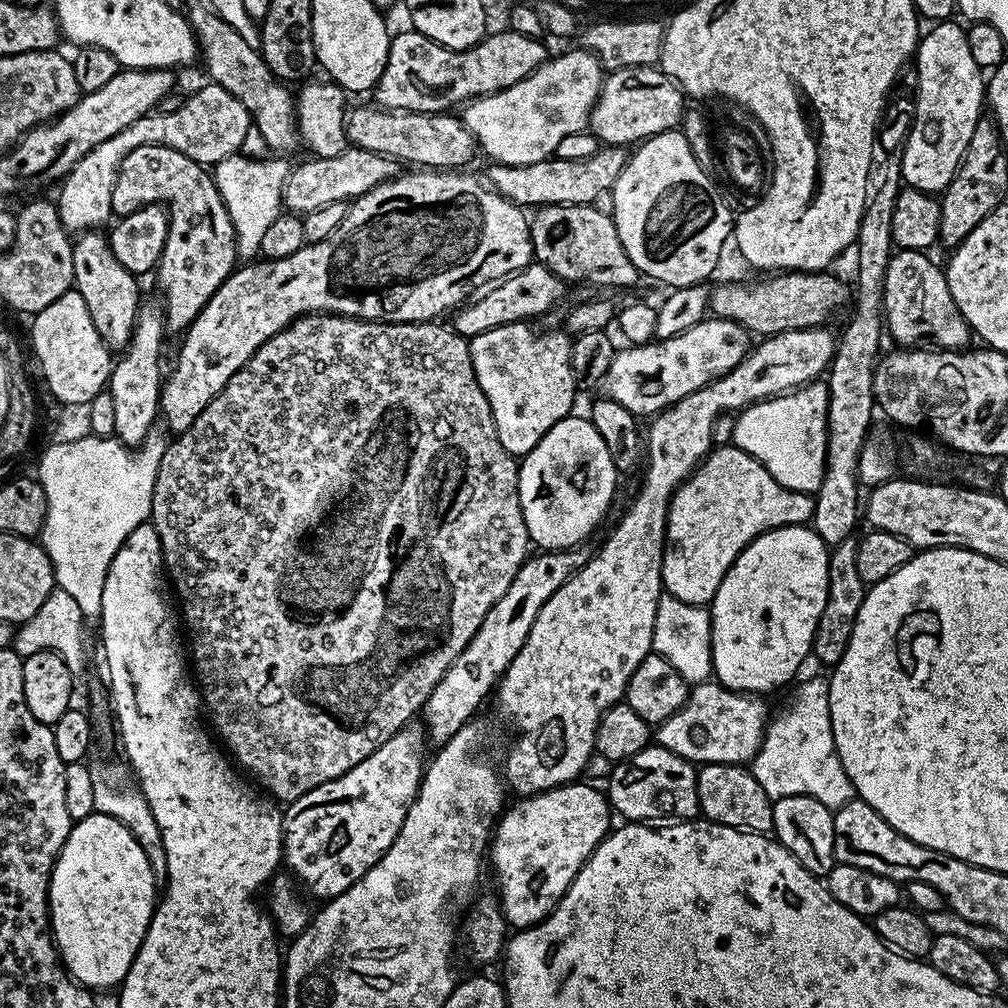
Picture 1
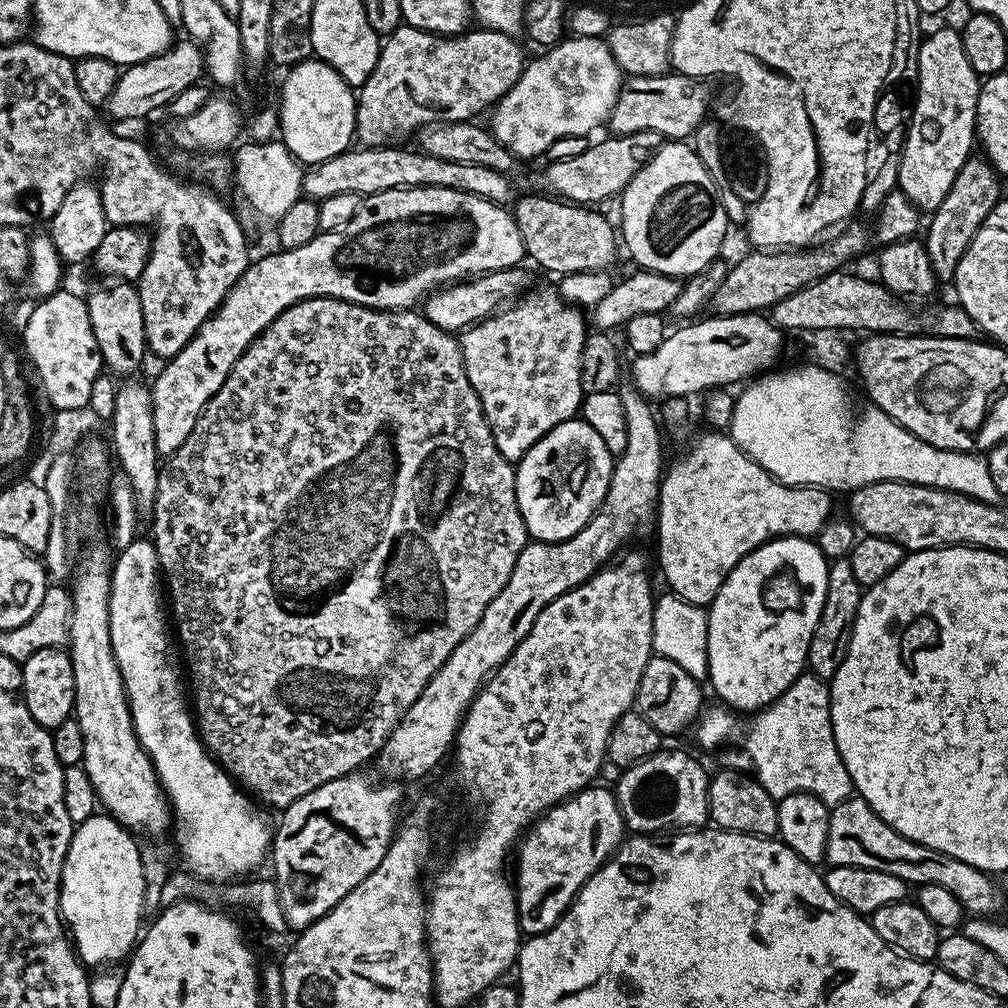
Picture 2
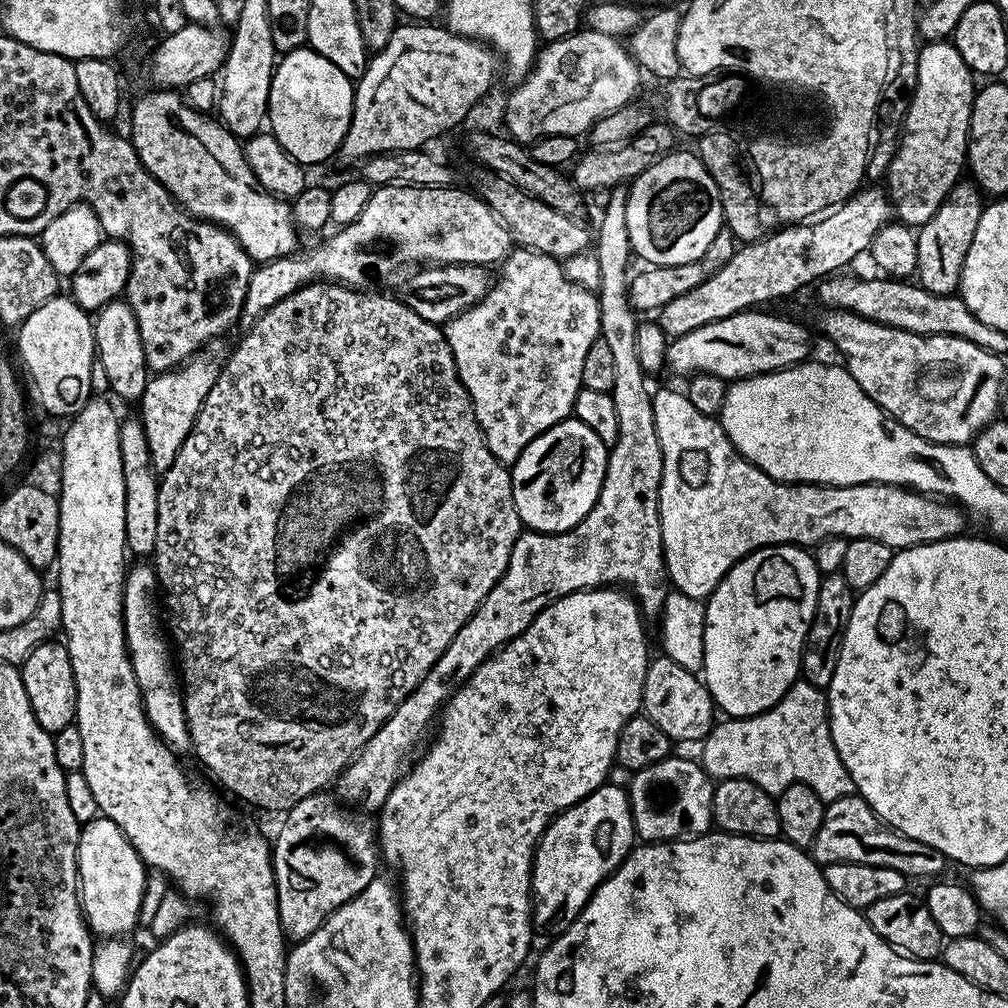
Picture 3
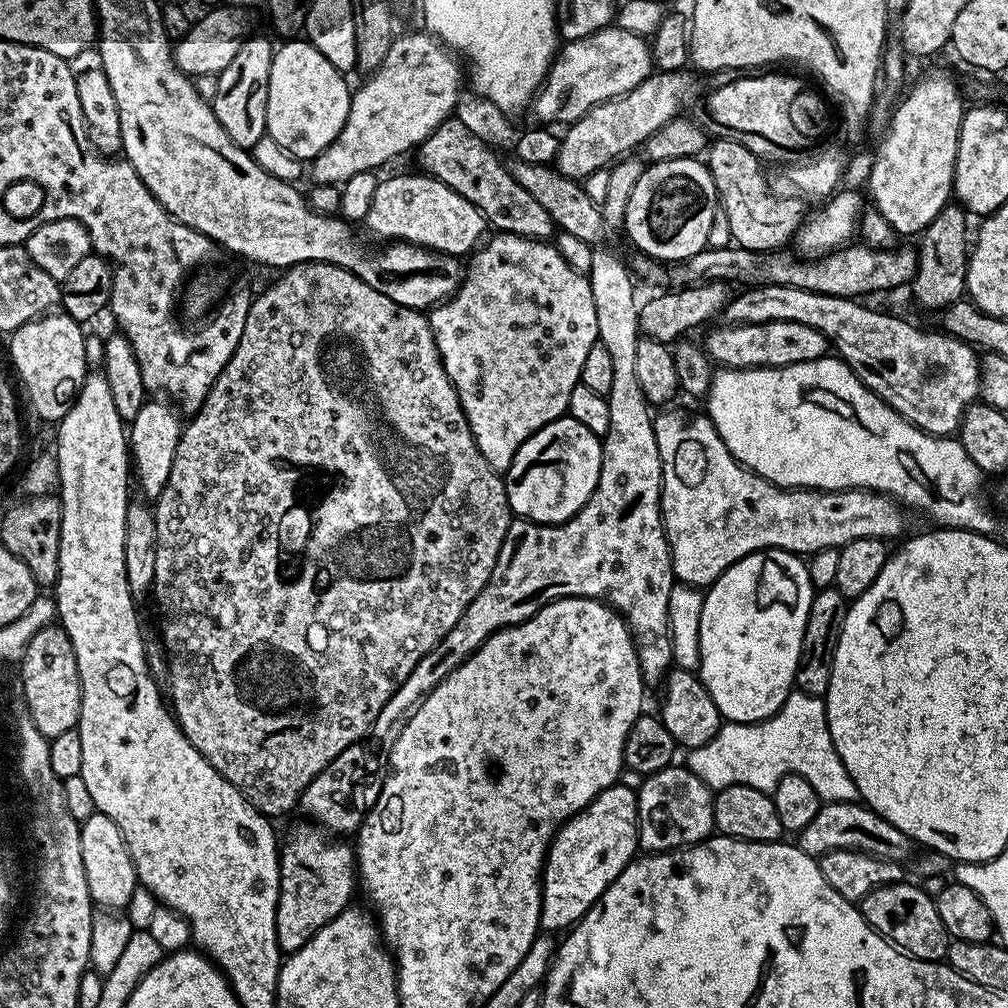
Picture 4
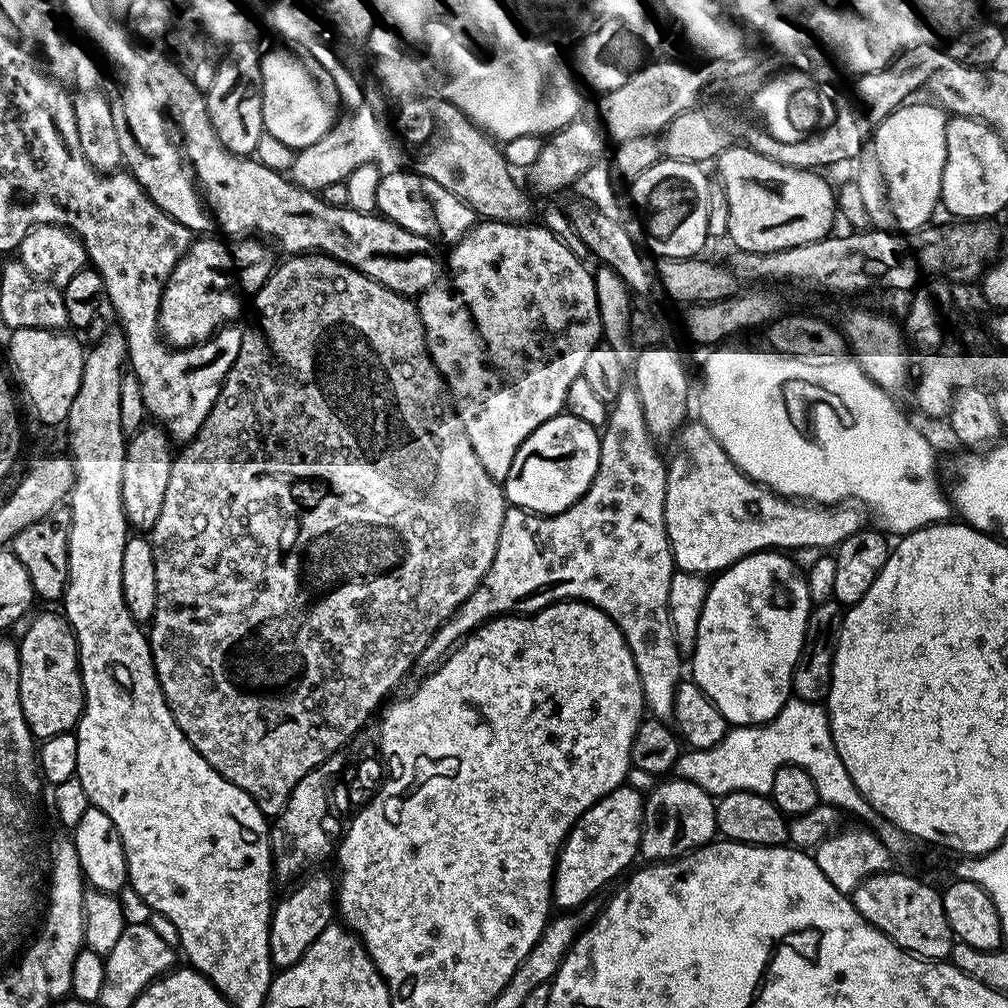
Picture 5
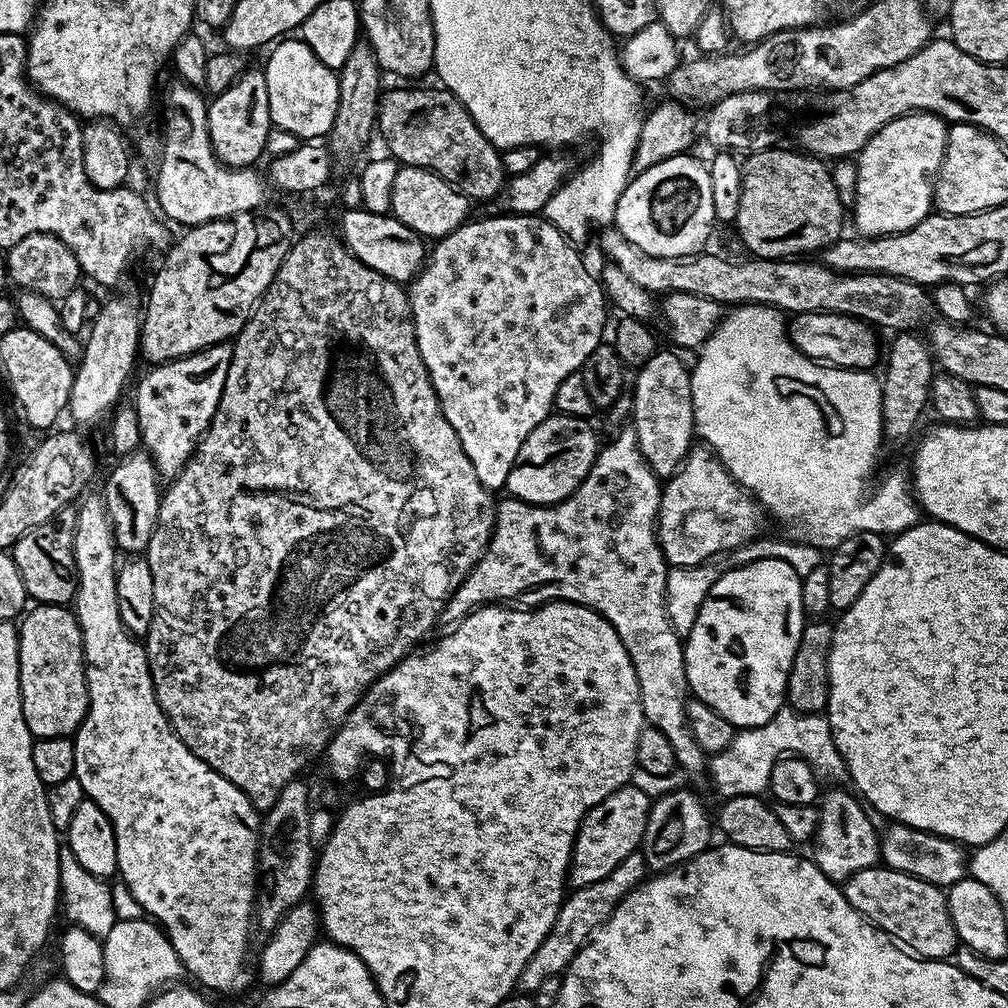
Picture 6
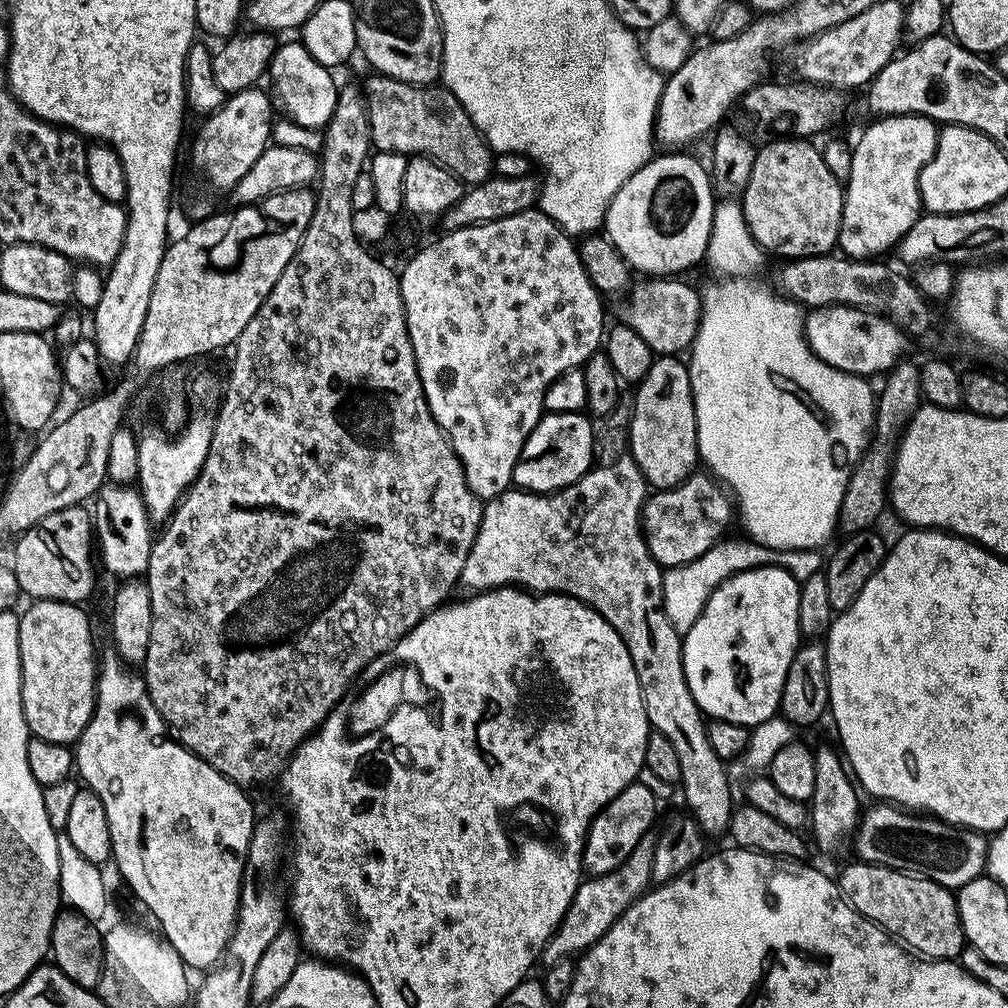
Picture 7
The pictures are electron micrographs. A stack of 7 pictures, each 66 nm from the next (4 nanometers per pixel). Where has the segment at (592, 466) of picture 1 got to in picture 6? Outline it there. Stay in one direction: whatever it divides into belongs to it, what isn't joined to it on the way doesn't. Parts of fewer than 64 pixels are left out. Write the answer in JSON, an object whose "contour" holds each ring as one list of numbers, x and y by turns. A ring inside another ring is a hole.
{"contour":[[549,415,522,442,518,458,508,475,506,492,509,497,528,504,557,504,564,500,586,478,596,460,598,443,587,419,579,416]]}

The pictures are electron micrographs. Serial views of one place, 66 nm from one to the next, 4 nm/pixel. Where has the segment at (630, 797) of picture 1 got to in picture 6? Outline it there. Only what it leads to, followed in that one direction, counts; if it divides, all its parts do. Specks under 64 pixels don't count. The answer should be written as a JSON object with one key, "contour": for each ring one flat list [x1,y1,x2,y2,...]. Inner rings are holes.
{"contour":[[668,792,652,800,652,809,646,822,642,851,644,860,653,873,667,872,678,864,686,864,713,843,708,829,708,812,692,792]]}

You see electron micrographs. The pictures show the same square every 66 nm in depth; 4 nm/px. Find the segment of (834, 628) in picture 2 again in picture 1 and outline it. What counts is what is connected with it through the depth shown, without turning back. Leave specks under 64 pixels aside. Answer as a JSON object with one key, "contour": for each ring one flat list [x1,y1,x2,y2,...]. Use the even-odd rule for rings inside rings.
{"contour":[[855,535,838,542,828,553,828,593,826,594,826,606,822,610,822,618,818,618,816,633,812,639,813,657,817,656,827,666,834,666,846,654,846,646,850,646,850,634,854,634,854,622,858,618,858,610,864,601,866,586,862,577,858,574,858,546,859,539]]}

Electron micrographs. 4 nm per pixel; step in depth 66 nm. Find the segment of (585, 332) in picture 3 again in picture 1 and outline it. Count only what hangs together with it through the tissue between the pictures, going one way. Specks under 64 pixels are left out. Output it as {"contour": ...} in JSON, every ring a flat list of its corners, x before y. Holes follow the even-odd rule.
{"contour":[[528,322,494,326,494,330,486,330,468,340,476,381,478,386,482,386,482,394,486,394,486,402,490,402,494,426,498,430,498,442,502,442,508,453,517,458,527,456,559,420,570,415,578,393,578,385,572,373,573,337,564,330,535,332,532,327]]}

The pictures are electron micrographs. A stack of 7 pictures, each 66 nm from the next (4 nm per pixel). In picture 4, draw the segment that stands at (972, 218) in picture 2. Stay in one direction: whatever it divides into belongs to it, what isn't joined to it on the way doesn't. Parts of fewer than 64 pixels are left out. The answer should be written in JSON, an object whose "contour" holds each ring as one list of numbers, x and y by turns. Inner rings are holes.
{"contour":[[949,202,943,210,930,222,930,226,924,229,919,237,918,259,916,262,916,274,910,281,912,296,924,308,929,308,933,314,948,308,954,302,958,302,965,295,968,287,968,257,970,255,970,232,968,236,969,213,959,203]]}

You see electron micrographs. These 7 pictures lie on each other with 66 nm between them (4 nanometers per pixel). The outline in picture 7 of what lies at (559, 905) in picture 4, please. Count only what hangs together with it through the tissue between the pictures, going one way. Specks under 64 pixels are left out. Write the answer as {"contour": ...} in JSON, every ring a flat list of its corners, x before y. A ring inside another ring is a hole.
{"contour":[[643,782,626,786,618,798,611,802,588,825,584,836,584,867,588,876,601,876,626,862,630,850,642,842,644,836,653,831,652,823,656,820,656,796]]}

